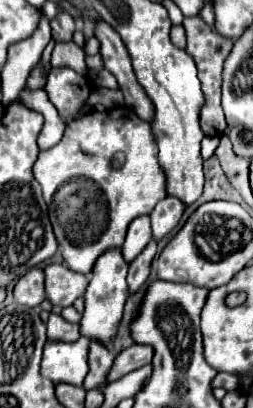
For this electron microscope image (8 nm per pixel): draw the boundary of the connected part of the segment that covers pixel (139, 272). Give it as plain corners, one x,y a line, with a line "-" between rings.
149,242
149,246
145,246
145,250
129,264
129,274
127,274
127,284
129,284
129,292
135,292
139,290
145,280
149,278
149,266
151,266
151,260
157,252
157,242

